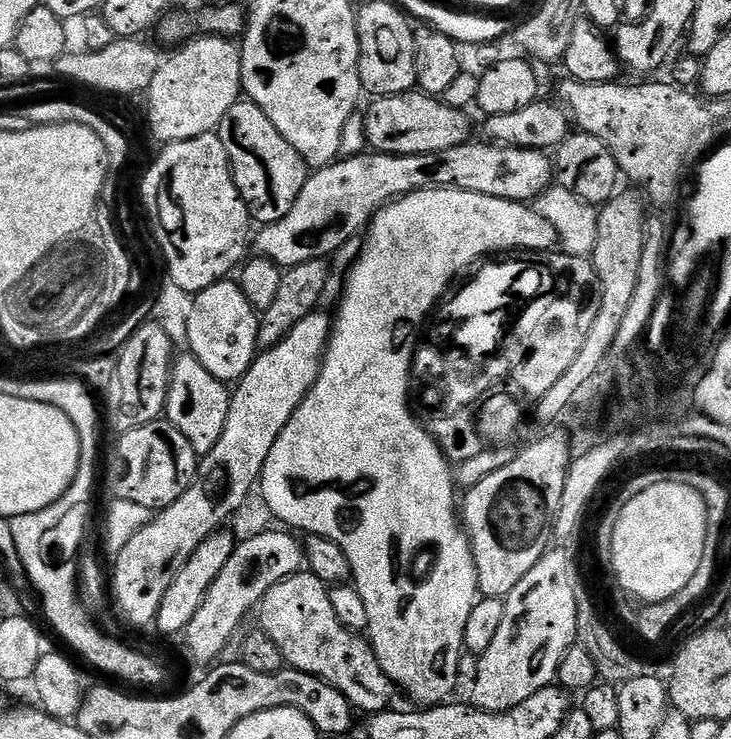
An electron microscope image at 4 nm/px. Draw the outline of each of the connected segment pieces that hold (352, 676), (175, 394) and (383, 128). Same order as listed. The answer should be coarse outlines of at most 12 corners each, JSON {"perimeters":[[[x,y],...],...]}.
{"perimeters":[[[301,570],[258,605],[287,667],[330,682],[364,714],[405,697],[371,643]],[[191,354],[170,369],[166,419],[203,458],[232,397]],[[426,92],[378,96],[368,148],[434,154],[473,139],[469,113]]]}

